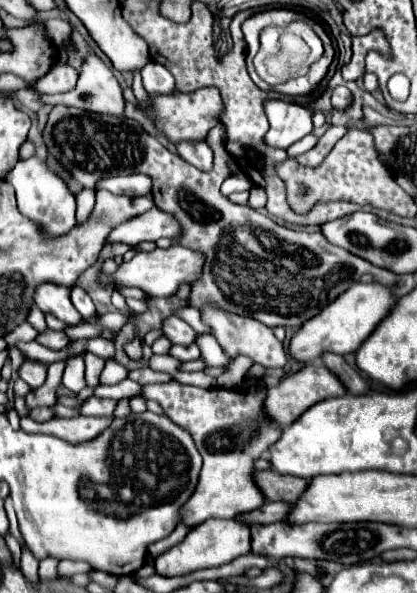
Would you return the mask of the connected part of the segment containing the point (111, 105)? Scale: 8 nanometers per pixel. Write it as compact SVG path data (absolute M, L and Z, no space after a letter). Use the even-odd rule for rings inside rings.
M86 57L86 63L82 65L82 79L78 79L78 85L62 95L42 95L42 101L48 105L66 105L76 107L100 115L124 115L124 95L122 87L112 75L112 71L100 61L100 57Z

